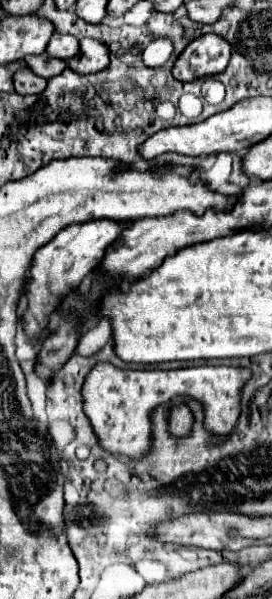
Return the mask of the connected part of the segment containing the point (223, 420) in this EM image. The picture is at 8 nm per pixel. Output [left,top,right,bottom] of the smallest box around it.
[83,362,249,458]

